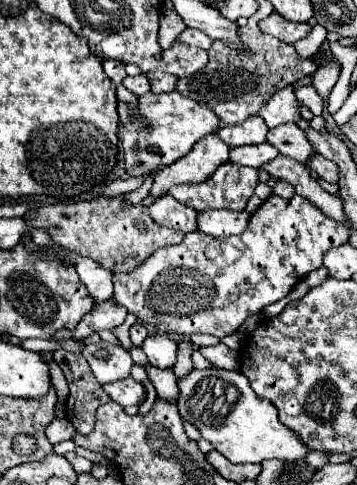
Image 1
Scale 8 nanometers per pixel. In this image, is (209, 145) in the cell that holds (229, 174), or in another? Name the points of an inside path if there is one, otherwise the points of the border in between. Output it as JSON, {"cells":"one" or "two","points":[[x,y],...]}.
{"cells":"two","points":[[168,194],[168,190],[175,185],[202,183],[205,179],[211,177],[223,163],[228,162]]}

